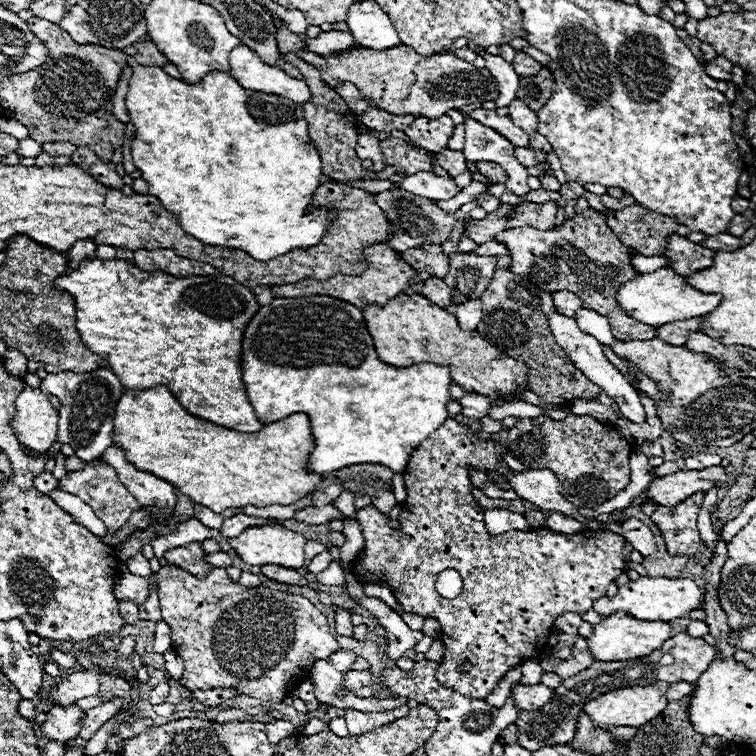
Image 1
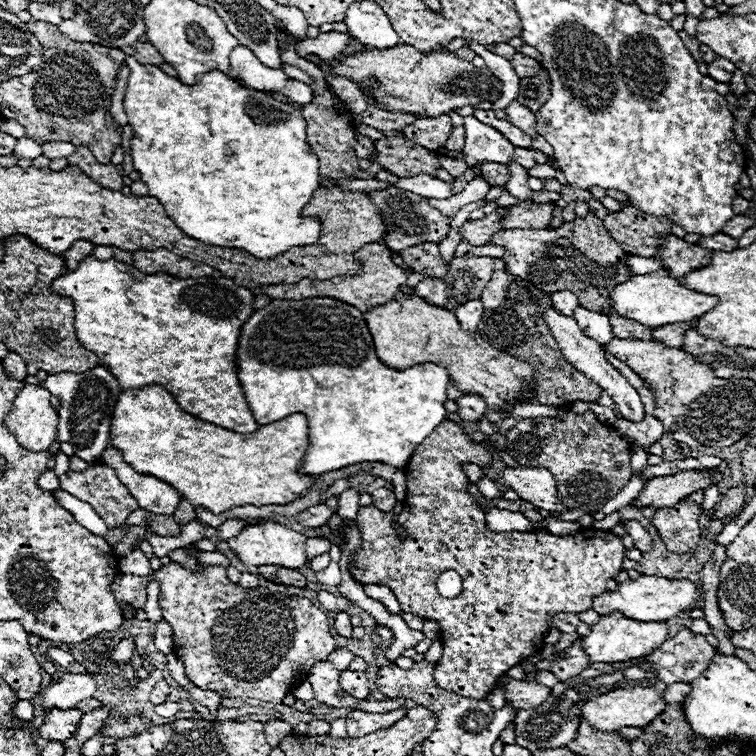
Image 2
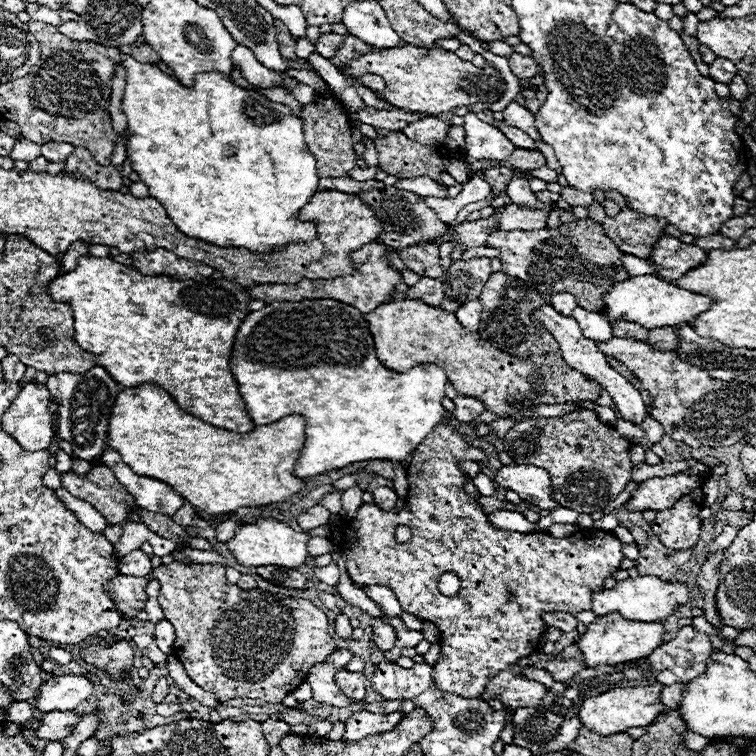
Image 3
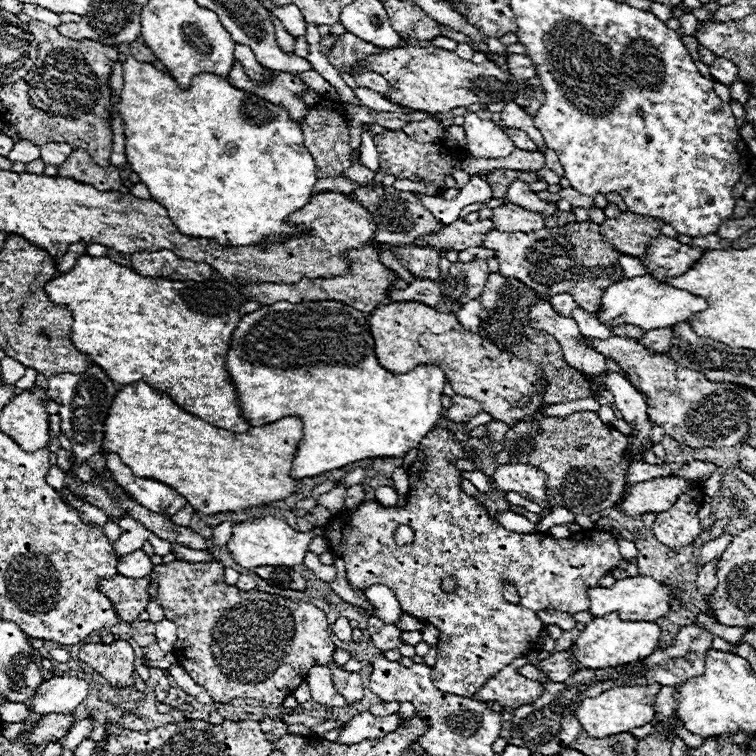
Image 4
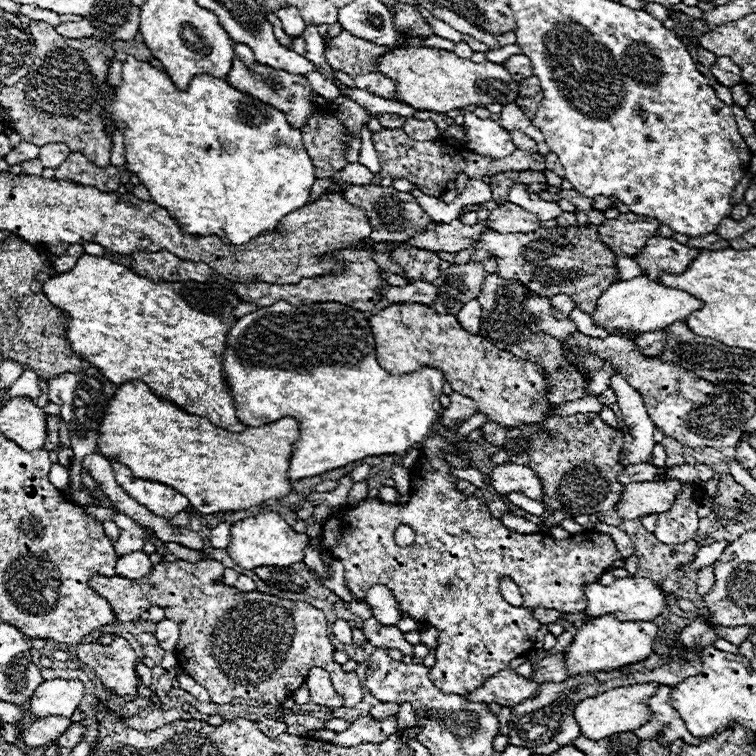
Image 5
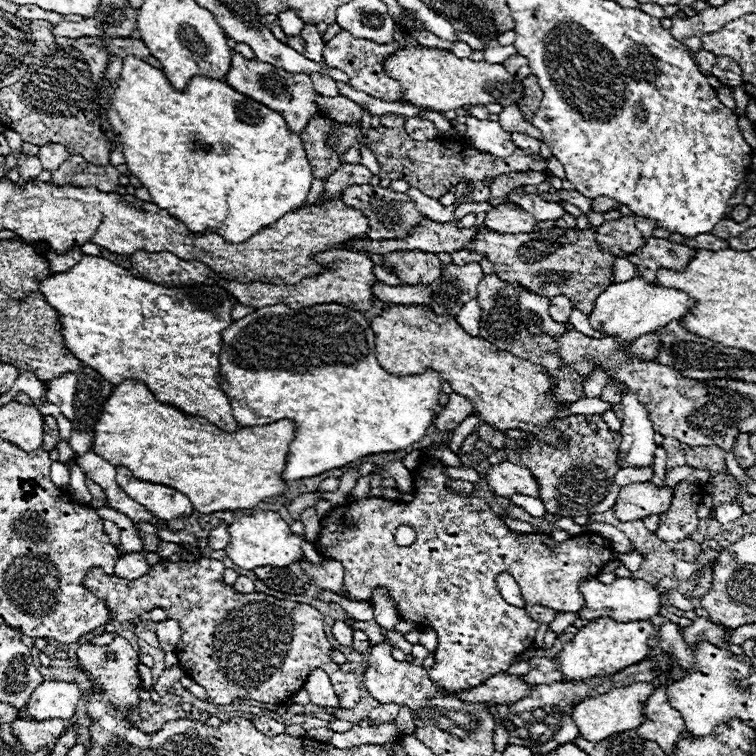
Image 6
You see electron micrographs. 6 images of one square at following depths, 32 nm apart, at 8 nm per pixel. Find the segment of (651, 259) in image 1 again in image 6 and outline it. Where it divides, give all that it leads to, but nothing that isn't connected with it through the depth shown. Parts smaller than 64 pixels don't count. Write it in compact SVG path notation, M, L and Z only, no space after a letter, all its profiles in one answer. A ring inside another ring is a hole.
M616 258L614 266L612 266L612 284L632 280L634 276L636 276L636 268L634 268L634 264L628 262L626 258Z

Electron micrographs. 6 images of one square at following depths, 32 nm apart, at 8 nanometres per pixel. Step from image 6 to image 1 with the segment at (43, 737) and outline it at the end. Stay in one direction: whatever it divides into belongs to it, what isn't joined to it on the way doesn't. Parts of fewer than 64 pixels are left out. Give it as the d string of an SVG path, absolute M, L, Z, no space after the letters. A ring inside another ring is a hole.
M52 706L46 712L46 722L40 726L40 732L48 740L66 742L78 734L82 720L84 720L84 710L80 710L78 706L66 706L66 708Z

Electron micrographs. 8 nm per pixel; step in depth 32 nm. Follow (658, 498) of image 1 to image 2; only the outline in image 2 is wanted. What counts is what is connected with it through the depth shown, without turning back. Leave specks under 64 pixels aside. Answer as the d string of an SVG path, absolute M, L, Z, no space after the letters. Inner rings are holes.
M702 470L702 472L680 472L672 476L658 476L650 478L642 492L632 500L630 506L644 508L644 506L654 506L654 508L670 508L688 494L696 490L704 490L710 482L720 482L722 474L712 470Z

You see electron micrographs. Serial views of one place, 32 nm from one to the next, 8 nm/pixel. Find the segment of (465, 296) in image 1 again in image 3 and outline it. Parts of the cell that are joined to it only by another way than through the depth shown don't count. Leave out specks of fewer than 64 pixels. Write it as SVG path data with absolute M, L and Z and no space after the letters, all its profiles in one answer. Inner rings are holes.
M490 258L452 262L444 274L444 302L440 308L456 312L464 302L480 298L480 292L490 274Z

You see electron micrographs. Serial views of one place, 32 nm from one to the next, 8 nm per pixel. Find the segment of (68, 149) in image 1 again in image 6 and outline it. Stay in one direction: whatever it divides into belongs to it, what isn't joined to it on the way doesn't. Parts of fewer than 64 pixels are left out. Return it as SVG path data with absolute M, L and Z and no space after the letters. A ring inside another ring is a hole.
M46 144L46 146L42 146L40 152L38 152L38 158L40 158L40 162L42 162L42 168L44 168L44 170L50 170L50 172L58 170L58 166L60 166L68 156L70 156L70 154L68 154L68 150L66 150L62 144Z

